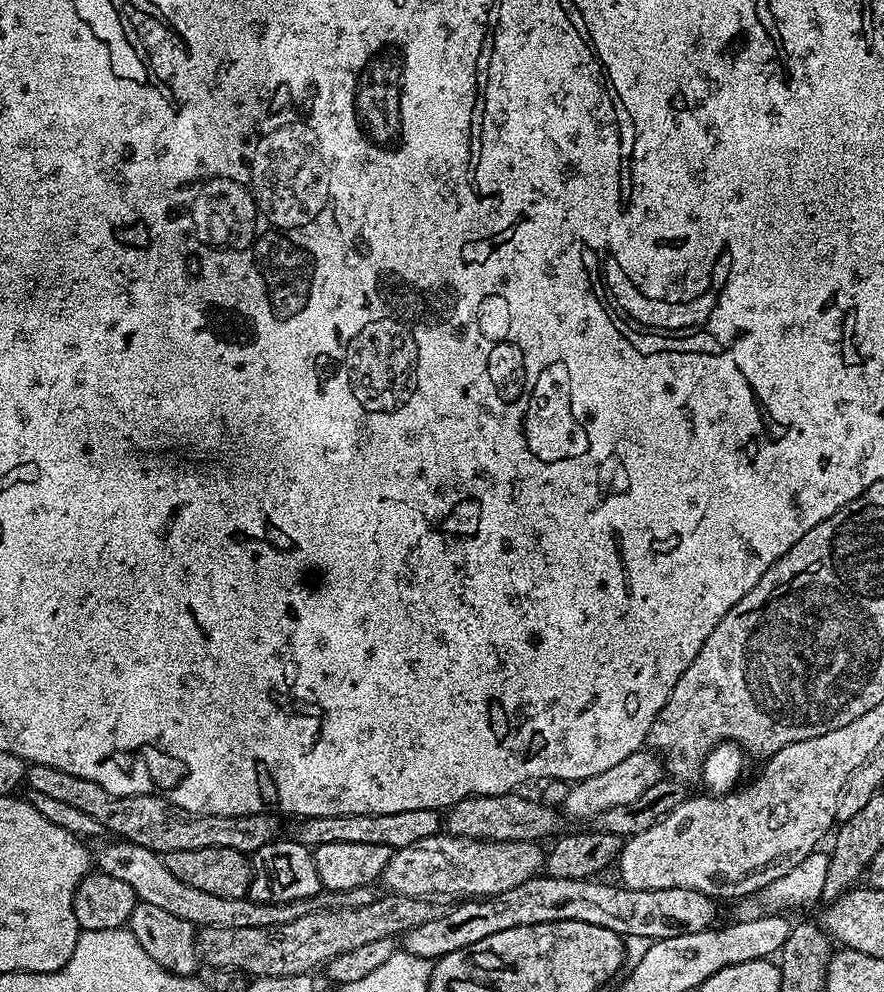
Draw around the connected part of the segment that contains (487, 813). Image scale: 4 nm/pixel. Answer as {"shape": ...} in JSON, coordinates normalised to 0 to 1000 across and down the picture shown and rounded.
{"shape":[[[584,798],[562,802],[528,802],[526,806],[520,806],[506,816],[505,839],[510,843],[541,847],[611,849],[614,848],[614,843],[628,844],[635,838],[632,835],[637,833],[639,827],[632,814],[623,815],[620,810],[610,810],[611,808],[610,805],[598,804]]]}

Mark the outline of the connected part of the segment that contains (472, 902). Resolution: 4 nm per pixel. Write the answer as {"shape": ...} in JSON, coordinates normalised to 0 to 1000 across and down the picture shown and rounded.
{"shape":[[[610,881],[590,889],[589,892],[580,893],[567,900],[559,900],[557,903],[521,906],[512,910],[516,912],[512,915],[508,914],[495,925],[490,925],[488,929],[457,941],[456,959],[479,968],[492,970],[514,958],[523,958],[527,954],[536,954],[536,950],[545,950],[545,946],[554,946],[554,942],[568,942],[568,938],[581,938],[581,933],[609,933],[618,929],[641,927],[667,929],[672,933],[695,938],[707,946],[725,944],[729,950],[762,946],[777,940],[781,942],[799,940],[811,930],[809,929],[811,908],[790,897],[775,895],[717,897],[697,889],[678,891],[679,889],[674,885],[650,887]]]}

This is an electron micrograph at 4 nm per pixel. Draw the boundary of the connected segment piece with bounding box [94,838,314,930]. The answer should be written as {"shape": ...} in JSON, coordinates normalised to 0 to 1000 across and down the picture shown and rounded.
{"shape":[[[135,845],[123,846],[123,851],[118,851],[113,856],[107,856],[106,871],[114,879],[119,879],[135,888],[143,889],[152,897],[155,908],[179,913],[201,925],[210,925],[210,929],[221,931],[226,935],[264,935],[265,938],[275,938],[277,933],[291,935],[292,933],[314,933],[324,929],[333,929],[333,925],[342,925],[346,921],[355,918],[353,907],[334,907],[322,911],[298,911],[284,905],[247,905],[247,901],[233,901],[233,897],[219,897],[219,893],[210,893],[202,885],[197,885],[192,877],[188,877],[186,865],[182,860],[165,857],[165,853],[156,853],[146,847]]]}

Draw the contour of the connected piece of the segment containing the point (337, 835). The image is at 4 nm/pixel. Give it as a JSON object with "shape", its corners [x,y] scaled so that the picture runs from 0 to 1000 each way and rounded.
{"shape":[[[492,815],[482,817],[455,817],[455,821],[378,821],[377,823],[346,823],[334,828],[329,846],[356,856],[378,849],[410,849],[414,853],[437,853],[450,856],[467,852],[480,845],[497,840],[500,823]]]}

